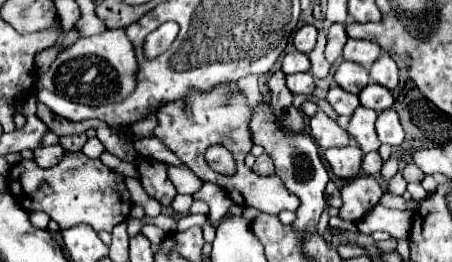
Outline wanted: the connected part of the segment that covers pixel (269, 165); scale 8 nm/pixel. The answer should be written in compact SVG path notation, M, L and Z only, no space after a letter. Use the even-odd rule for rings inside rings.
M264 152L260 158L256 158L254 170L256 170L256 174L260 174L260 176L270 176L270 174L274 174L274 162L272 162L272 158Z

